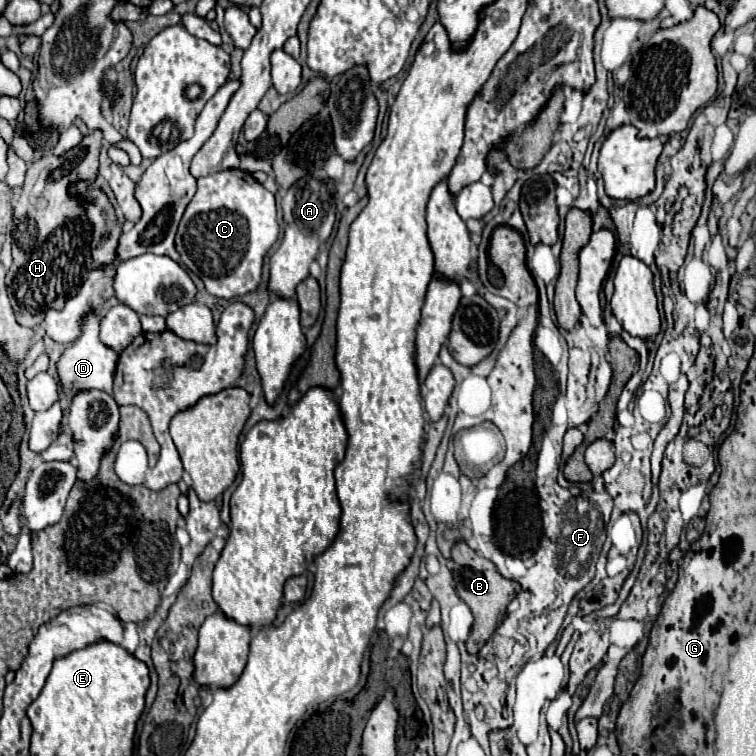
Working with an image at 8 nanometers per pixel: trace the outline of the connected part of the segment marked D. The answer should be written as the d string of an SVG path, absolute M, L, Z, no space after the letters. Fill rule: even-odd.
M88 311L84 315L84 319L80 319L80 337L66 347L66 351L62 353L62 357L56 363L56 371L58 371L58 381L62 385L62 393L66 397L66 401L70 403L72 397L78 391L88 391L88 389L102 389L106 393L112 393L112 377L114 377L114 369L116 369L116 359L118 355L104 347L100 343L98 337L98 313L96 311Z

